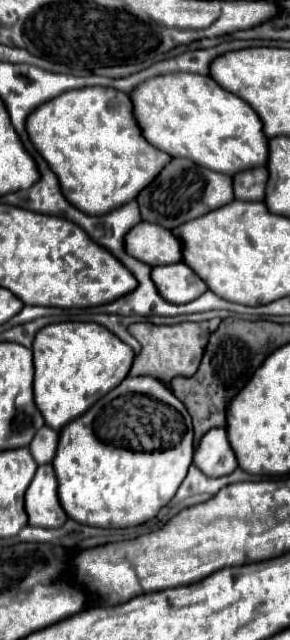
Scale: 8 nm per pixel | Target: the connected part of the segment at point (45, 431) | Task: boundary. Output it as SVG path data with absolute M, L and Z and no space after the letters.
M48 426L40 428L40 432L36 432L34 440L30 442L30 452L36 464L50 464L56 448L58 448L58 432Z

